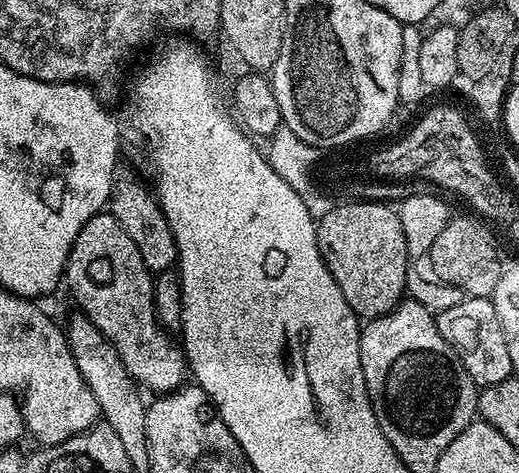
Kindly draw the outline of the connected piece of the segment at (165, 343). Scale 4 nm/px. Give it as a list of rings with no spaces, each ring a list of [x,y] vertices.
[[[102,210],[96,216],[92,216],[79,230],[77,237],[73,239],[73,245],[67,257],[67,263],[63,273],[64,279],[69,280],[69,288],[77,299],[80,311],[99,330],[103,330],[105,337],[119,350],[119,358],[123,358],[123,366],[127,366],[129,375],[137,381],[142,389],[150,388],[153,394],[173,394],[177,388],[187,380],[187,361],[182,345],[176,339],[172,340],[170,333],[162,328],[155,311],[153,302],[154,277],[146,268],[139,250],[135,250],[135,242],[127,238],[127,230],[119,226],[119,222],[108,211]]]

